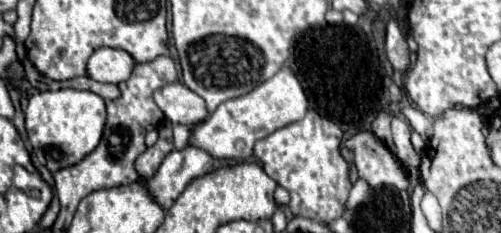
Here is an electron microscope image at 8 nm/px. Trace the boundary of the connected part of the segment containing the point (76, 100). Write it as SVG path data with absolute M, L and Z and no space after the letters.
M40 91L28 99L26 133L36 159L52 173L76 165L100 143L106 121L106 103L92 91Z

